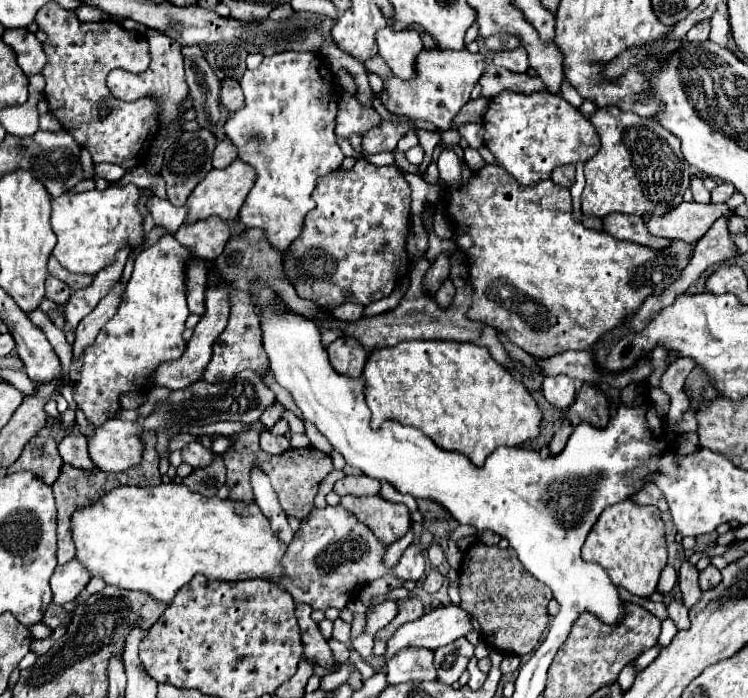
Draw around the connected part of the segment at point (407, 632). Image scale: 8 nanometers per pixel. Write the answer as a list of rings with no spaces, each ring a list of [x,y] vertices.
[[[458,605],[436,607],[424,613],[418,621],[402,625],[402,629],[398,629],[394,637],[388,639],[384,663],[398,651],[408,647],[424,647],[434,651],[456,641],[458,637],[464,637],[470,629],[472,629],[470,615],[462,607]]]

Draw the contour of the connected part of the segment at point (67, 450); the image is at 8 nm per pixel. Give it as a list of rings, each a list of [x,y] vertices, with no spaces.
[[[70,435],[70,437],[64,437],[64,441],[58,445],[58,451],[64,459],[64,463],[70,463],[78,469],[94,469],[94,461],[90,461],[90,455],[88,455],[88,441],[84,435]]]

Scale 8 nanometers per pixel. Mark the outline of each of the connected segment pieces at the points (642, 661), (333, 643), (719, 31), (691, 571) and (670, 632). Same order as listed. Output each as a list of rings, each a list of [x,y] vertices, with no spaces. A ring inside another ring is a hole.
[[[652,647],[652,649],[648,649],[648,651],[644,651],[636,661],[634,661],[634,669],[636,669],[636,673],[640,673],[646,665],[650,665],[656,657],[658,657],[658,653],[660,653],[660,647]]]
[[[333,637],[328,640],[328,644],[332,649],[334,659],[340,664],[350,664],[349,662],[349,650],[343,643],[336,641]]]
[[[715,11],[710,19],[711,31],[709,39],[723,48],[728,48],[728,35],[731,31],[728,16]]]
[[[684,561],[680,571],[678,571],[678,585],[680,585],[680,591],[684,595],[686,609],[692,609],[696,605],[698,597],[702,597],[702,591],[698,587],[698,571],[688,561]]]
[[[666,619],[666,621],[662,623],[662,633],[660,633],[660,637],[658,637],[658,645],[660,645],[660,647],[666,647],[666,645],[674,639],[676,633],[678,633],[676,625],[674,625],[670,619]]]

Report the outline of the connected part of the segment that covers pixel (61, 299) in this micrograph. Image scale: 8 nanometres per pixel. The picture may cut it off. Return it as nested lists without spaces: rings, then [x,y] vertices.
[[[52,275],[46,279],[46,297],[52,299],[58,307],[62,307],[70,299],[70,293],[72,293],[70,287],[66,283],[62,283],[60,279],[56,279]]]

